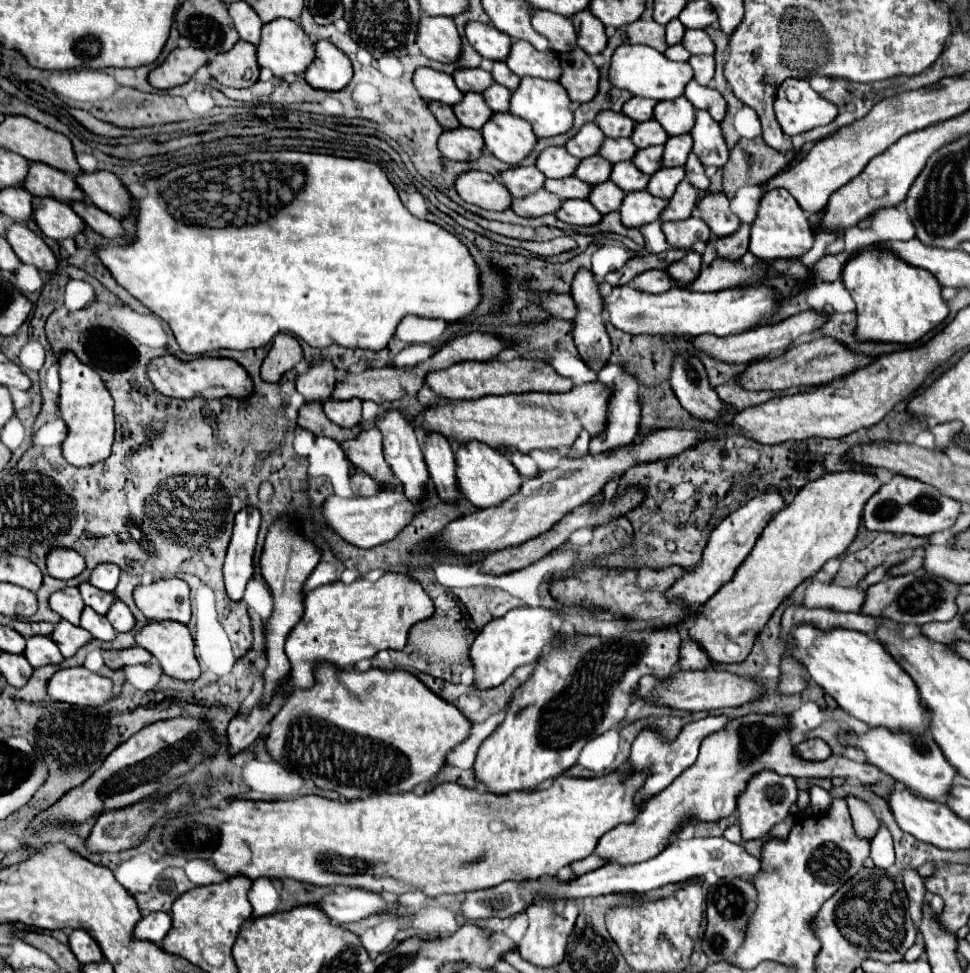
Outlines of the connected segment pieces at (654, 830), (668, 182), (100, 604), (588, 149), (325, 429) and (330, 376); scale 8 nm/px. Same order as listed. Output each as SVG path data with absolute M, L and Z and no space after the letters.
M746 715L742 719L732 719L726 727L726 731L716 731L712 735L708 735L708 739L704 739L702 747L700 747L700 755L696 759L696 763L688 769L682 771L672 785L668 785L662 793L654 795L652 799L648 799L636 819L636 823L630 825L620 825L614 827L612 831L608 831L600 843L596 845L596 855L600 855L602 859L608 859L610 863L620 863L620 865L632 865L632 863L640 863L640 861L648 861L652 857L656 857L660 851L664 851L664 847L672 845L672 831L676 831L676 827L680 827L680 821L684 823L684 819L688 819L688 815L696 815L696 823L704 823L704 821L718 821L728 817L736 805L734 801L740 797L740 791L744 791L744 787L748 785L748 779L752 775L758 775L760 771L776 771L778 775L790 775L790 777L854 777L864 785L874 785L882 779L890 779L888 775L884 775L878 767L872 767L870 763L858 763L858 761L850 761L846 757L842 759L826 759L820 763L814 761L804 761L794 753L794 747L790 743L790 729L788 729L788 717L782 715Z
M662 167L662 169L658 169L658 171L650 177L648 191L650 191L652 195L656 195L656 197L670 199L684 177L686 177L684 167L676 167L676 169L666 169L666 167Z
M82 583L80 585L80 593L82 593L82 599L88 607L92 607L96 613L100 615L106 615L110 611L110 605L114 603L116 595L114 593L104 593L96 587L92 587L90 583Z
M586 123L578 131L578 135L566 143L566 149L570 155L574 155L578 159L586 159L586 157L598 155L604 139L606 139L606 135L600 131L600 127L596 127L596 123Z
M304 403L298 411L298 425L312 431L314 435L322 435L322 437L330 437L338 443L342 441L348 441L352 439L360 427L352 427L352 429L342 429L342 427L336 427L322 411L322 405L320 403Z
M328 359L316 361L308 367L306 373L296 375L296 391L304 395L306 401L330 399L334 385L336 385L336 367Z

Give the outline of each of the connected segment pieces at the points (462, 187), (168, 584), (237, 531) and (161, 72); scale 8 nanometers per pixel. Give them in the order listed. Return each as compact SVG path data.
M468 171L456 181L458 195L472 205L478 205L488 211L506 211L512 205L512 195L508 189L490 173Z
M162 579L152 585L138 585L134 601L148 621L190 621L190 587L182 579Z
M246 507L236 515L232 541L228 545L224 563L224 583L226 595L232 601L242 601L248 579L254 575L254 549L260 527L260 511Z
M174 49L166 61L150 73L148 81L156 89L172 89L188 83L200 67L208 65L208 61L210 57L200 49Z

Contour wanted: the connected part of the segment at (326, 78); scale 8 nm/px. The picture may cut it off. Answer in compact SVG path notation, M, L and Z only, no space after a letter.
M330 41L316 43L316 59L306 71L306 81L314 89L322 91L340 91L344 89L354 75L350 59Z

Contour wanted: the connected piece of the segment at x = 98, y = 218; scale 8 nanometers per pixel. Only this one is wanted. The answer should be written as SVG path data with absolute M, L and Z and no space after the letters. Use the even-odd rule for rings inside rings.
M88 199L82 201L74 201L70 203L70 207L76 211L76 215L82 217L82 221L92 227L96 233L108 237L108 239L116 239L122 235L122 227L120 221L114 219L112 215L104 213L102 209L98 209L96 205L92 205Z

